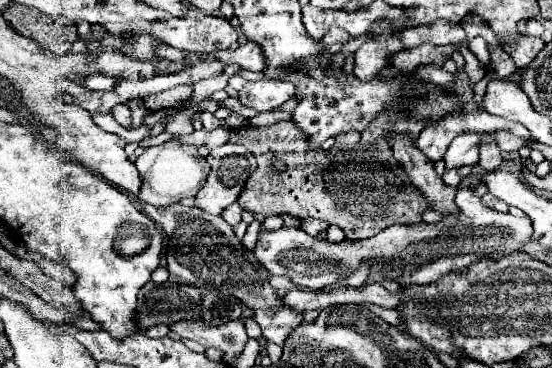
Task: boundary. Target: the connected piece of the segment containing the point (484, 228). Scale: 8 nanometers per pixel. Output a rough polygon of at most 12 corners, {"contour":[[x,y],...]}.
{"contour":[[458,189],[460,215],[332,243],[262,227],[253,253],[308,289],[380,265],[410,287],[520,253],[528,217]]}

